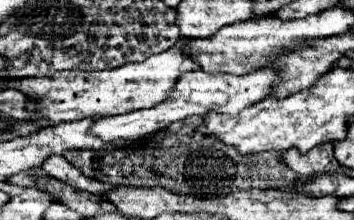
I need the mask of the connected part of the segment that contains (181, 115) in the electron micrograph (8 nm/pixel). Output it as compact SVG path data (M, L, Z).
M271 68L265 70L255 70L245 76L233 76L233 74L207 74L203 70L195 72L185 72L179 80L175 90L159 104L153 108L145 110L135 110L131 114L121 114L121 116L111 116L111 118L99 118L91 126L91 134L101 138L107 144L113 144L117 140L139 140L143 136L149 136L153 132L159 132L167 128L171 122L185 120L187 116L193 114L207 114L207 112L221 112L221 114L239 114L245 106L251 106L263 98L269 96L273 82L279 78L279 74Z

